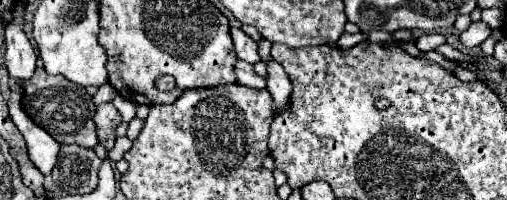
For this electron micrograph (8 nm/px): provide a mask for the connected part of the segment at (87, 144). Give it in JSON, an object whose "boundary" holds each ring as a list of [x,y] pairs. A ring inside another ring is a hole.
{"boundary":[[[33,74],[29,80],[23,82],[23,106],[29,118],[47,130],[59,144],[79,144],[83,148],[95,148],[97,134],[95,134],[95,104],[83,86],[67,82],[63,76],[49,76],[49,74]]]}

